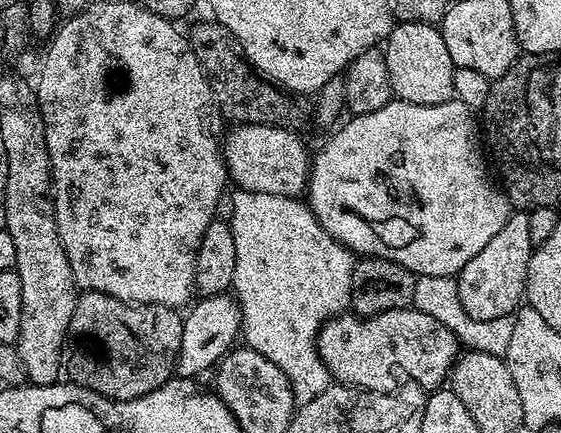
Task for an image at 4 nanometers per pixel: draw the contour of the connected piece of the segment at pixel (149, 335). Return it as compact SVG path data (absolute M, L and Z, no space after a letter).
M83 292L74 308L70 329L78 329L78 337L86 337L86 341L102 345L102 361L94 361L90 353L71 357L74 370L68 374L69 380L113 401L136 399L156 391L175 376L183 320L183 314L168 305L136 305L107 293Z

